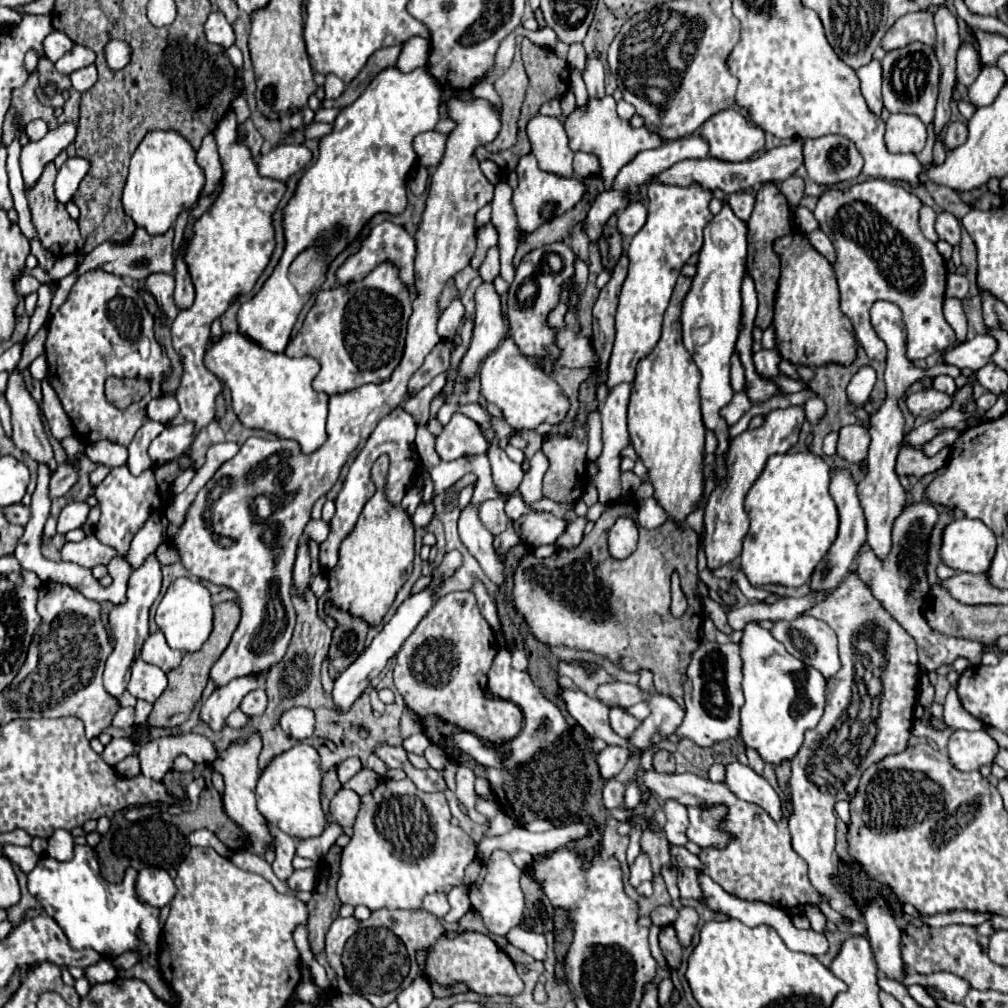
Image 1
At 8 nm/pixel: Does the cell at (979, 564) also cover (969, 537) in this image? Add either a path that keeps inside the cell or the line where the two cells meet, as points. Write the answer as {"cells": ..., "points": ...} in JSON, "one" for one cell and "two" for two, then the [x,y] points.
{"cells":"one","points":[[974,551]]}

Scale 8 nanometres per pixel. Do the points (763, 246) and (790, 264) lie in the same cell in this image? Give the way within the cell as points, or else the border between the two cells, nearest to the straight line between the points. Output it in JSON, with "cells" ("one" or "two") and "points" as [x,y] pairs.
{"cells":"two","points":[[773,325],[776,293],[781,277],[781,259],[775,252],[774,245],[778,239],[789,235],[795,230]]}

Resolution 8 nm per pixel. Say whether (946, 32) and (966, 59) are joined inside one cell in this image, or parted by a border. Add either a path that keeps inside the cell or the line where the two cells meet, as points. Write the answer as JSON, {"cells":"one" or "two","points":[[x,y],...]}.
{"cells":"two","points":[[958,82],[956,75],[956,57],[960,45],[962,43]]}

